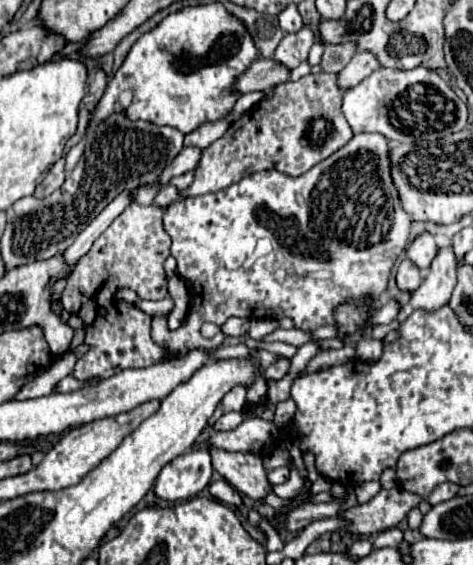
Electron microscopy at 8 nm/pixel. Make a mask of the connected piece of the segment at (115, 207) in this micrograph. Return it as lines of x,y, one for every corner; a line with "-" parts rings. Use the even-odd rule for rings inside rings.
124,190
122,194
118,194
118,198
114,198
80,234
78,238
74,240
74,244
64,252
64,258
66,262
70,264
76,264
78,258
82,258
82,254
86,254
86,250
90,250
92,242
110,226
110,222
122,214
122,210
132,202
132,196
130,196
130,190

